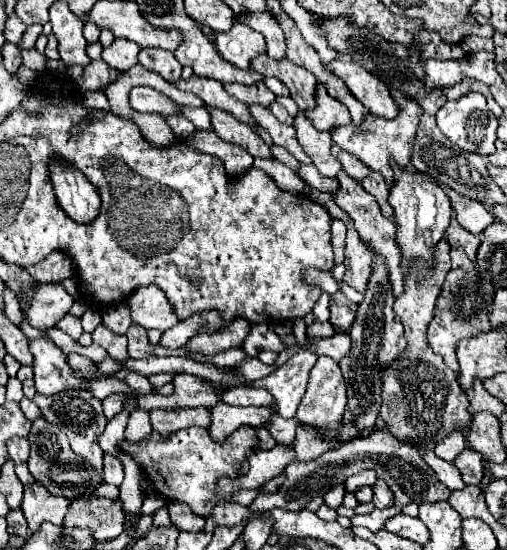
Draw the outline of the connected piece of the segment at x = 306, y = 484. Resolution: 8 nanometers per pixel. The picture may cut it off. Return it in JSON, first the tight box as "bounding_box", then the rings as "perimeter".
{"bounding_box":[248,430,450,534],"perimeter":[[[374,430],[370,436],[362,436],[362,438],[354,438],[350,442],[344,442],[340,448],[328,450],[312,462],[288,464],[286,466],[286,482],[282,484],[282,488],[270,496],[260,494],[248,508],[252,512],[262,512],[262,510],[274,508],[274,506],[284,508],[284,510],[300,510],[304,504],[308,504],[316,496],[322,496],[330,488],[342,484],[348,476],[354,476],[354,474],[364,472],[364,470],[374,470],[378,474],[378,478],[386,480],[386,484],[394,492],[394,504],[390,508],[383,510],[375,508],[374,512],[368,516],[354,516],[352,518],[354,526],[366,526],[374,534],[382,528],[386,518],[400,513],[402,506],[406,506],[410,502],[416,502],[416,504],[440,502],[440,500],[448,500],[448,496],[450,496],[450,490],[436,478],[434,470],[424,462],[424,458],[412,446],[396,440],[386,430]]]}

